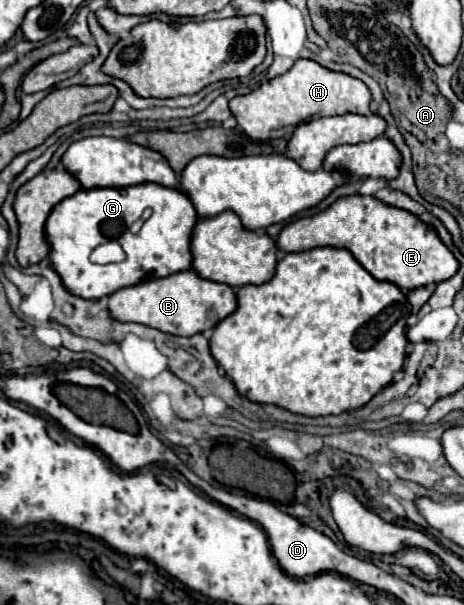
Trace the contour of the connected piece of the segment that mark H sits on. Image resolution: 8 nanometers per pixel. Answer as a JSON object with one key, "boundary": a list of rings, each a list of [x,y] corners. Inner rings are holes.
{"boundary":[[[297,60],[293,68],[247,96],[235,96],[229,102],[237,124],[243,132],[253,140],[271,140],[271,132],[299,126],[319,116],[335,116],[335,114],[371,114],[371,90],[357,78],[345,72],[333,72],[315,60]]]}

